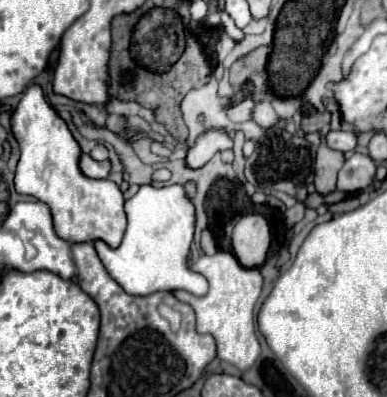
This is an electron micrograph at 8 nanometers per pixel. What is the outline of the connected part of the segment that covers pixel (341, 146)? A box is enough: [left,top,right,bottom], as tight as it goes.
[326,130,356,152]

